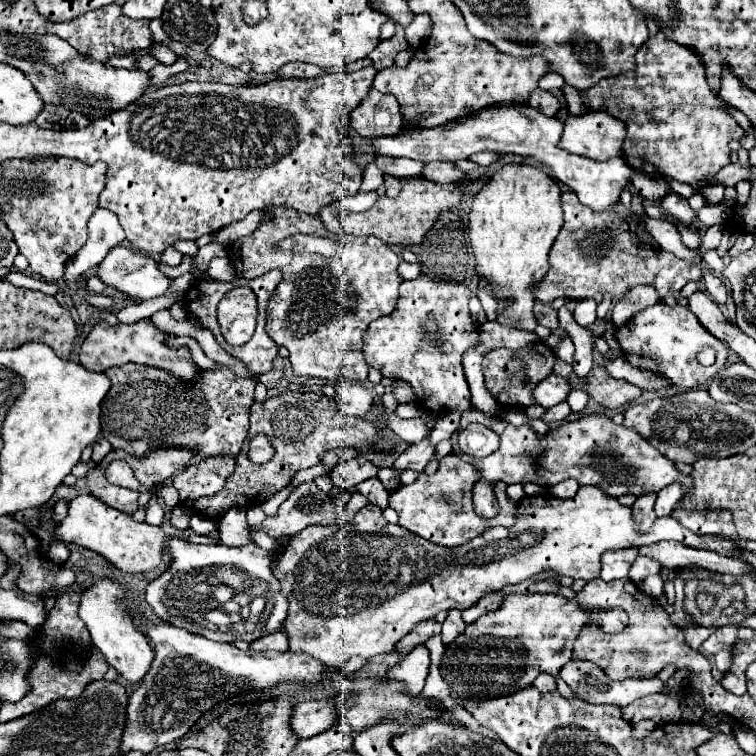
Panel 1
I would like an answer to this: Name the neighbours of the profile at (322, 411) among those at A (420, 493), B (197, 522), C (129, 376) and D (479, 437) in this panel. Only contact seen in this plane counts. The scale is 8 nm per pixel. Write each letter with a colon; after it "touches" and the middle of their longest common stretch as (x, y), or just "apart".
A: apart
B: touches (206, 516)
C: touches (248, 429)
D: apart

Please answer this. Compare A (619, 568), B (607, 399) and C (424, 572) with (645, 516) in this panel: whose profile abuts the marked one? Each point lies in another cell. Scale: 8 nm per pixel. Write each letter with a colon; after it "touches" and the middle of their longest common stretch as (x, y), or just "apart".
A: apart
B: apart
C: touches (635, 523)

